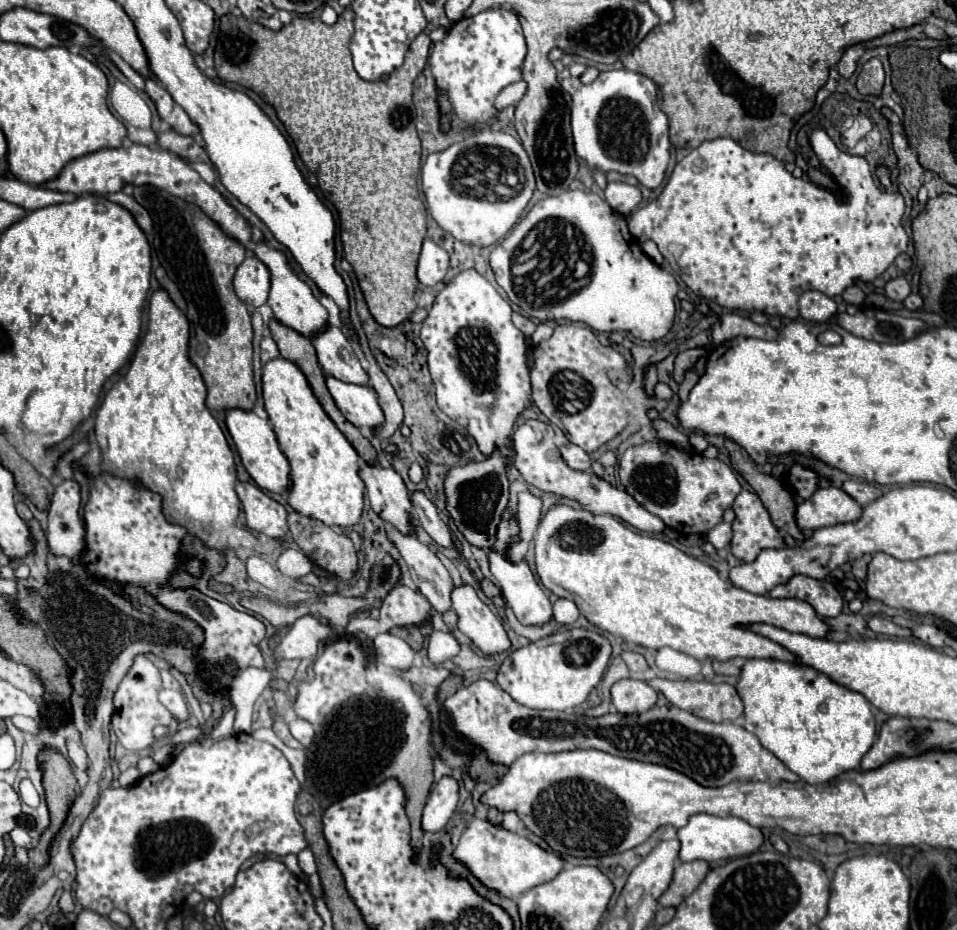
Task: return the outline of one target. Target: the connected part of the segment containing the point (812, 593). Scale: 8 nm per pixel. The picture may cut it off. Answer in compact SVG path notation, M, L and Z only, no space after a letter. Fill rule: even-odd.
M796 576L784 586L776 586L770 592L772 598L798 598L808 602L820 618L834 618L842 612L844 599L841 592L828 580L812 580Z

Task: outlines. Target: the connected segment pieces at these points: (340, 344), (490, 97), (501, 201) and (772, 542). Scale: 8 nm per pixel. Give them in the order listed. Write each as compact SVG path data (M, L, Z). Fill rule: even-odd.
M326 326L312 336L312 344L318 354L318 364L326 374L340 378L342 382L368 384L368 374L360 366L352 342L336 326Z
M490 8L490 10L480 12L474 18L462 18L458 22L454 22L454 26L446 32L446 36L440 42L432 44L430 70L436 78L436 86L450 94L454 114L468 124L484 126L484 124L492 122L498 114L496 110L492 110L496 96L508 84L514 84L522 78L524 58L526 58L526 40L524 40L522 26L520 26L516 14L512 14L510 10L504 10L504 8Z
M484 130L472 134L458 144L452 144L444 152L430 154L422 166L422 190L428 202L430 216L456 240L476 246L492 246L502 240L528 206L534 188L536 180L526 150L514 136L502 130Z
M742 490L734 500L734 512L736 520L732 522L734 536L730 548L738 560L752 562L760 550L784 546L784 540L772 524L768 510L754 492Z

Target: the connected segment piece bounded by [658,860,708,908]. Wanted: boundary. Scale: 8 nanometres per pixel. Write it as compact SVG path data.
M702 860L678 862L674 868L674 878L668 890L658 898L658 904L676 908L684 898L688 898L696 890L696 886L704 880L706 872L708 872L708 864Z

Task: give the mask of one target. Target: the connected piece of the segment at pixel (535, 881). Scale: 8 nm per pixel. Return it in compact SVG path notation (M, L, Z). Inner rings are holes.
M470 818L452 856L460 864L464 864L486 888L496 890L500 896L506 898L518 898L530 888L552 880L564 864L558 856L538 848L528 838L522 838L514 832L504 830L502 826L494 826L488 820L480 818Z

